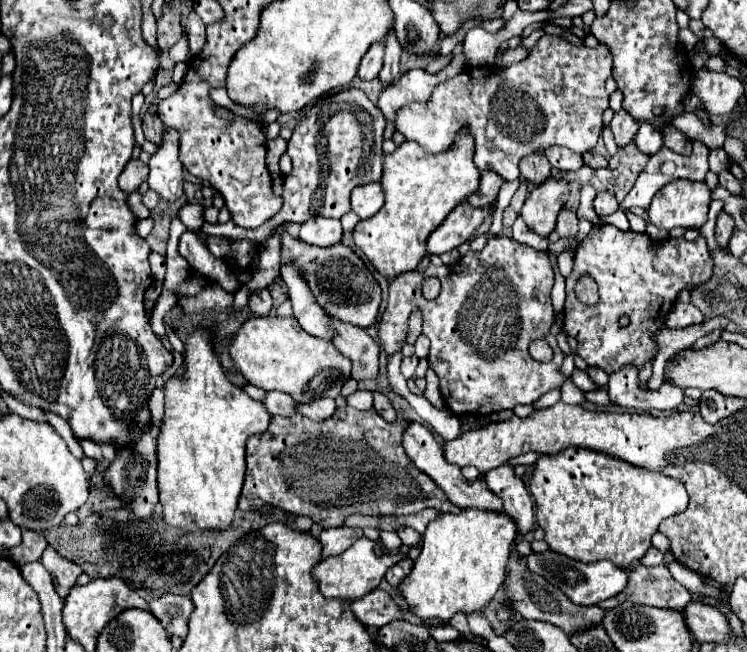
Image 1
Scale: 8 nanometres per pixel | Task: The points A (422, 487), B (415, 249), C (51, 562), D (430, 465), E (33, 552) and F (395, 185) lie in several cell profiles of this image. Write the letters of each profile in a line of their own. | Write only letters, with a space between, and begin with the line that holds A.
A
B F
C
D
E

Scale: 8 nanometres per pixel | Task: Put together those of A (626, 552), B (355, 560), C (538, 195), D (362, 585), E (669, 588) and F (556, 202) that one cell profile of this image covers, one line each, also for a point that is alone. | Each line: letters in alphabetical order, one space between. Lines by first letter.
A
B D
C F
E

